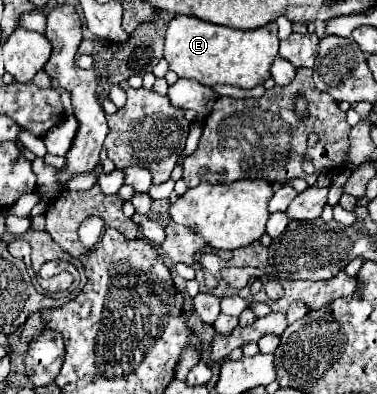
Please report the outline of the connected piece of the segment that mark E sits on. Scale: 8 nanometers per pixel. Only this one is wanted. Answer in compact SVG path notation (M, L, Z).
M175 16L165 32L165 60L169 70L179 78L197 80L203 86L231 84L255 88L271 78L271 64L279 52L277 24L271 22L257 30L238 30L219 24L209 24L197 16Z

